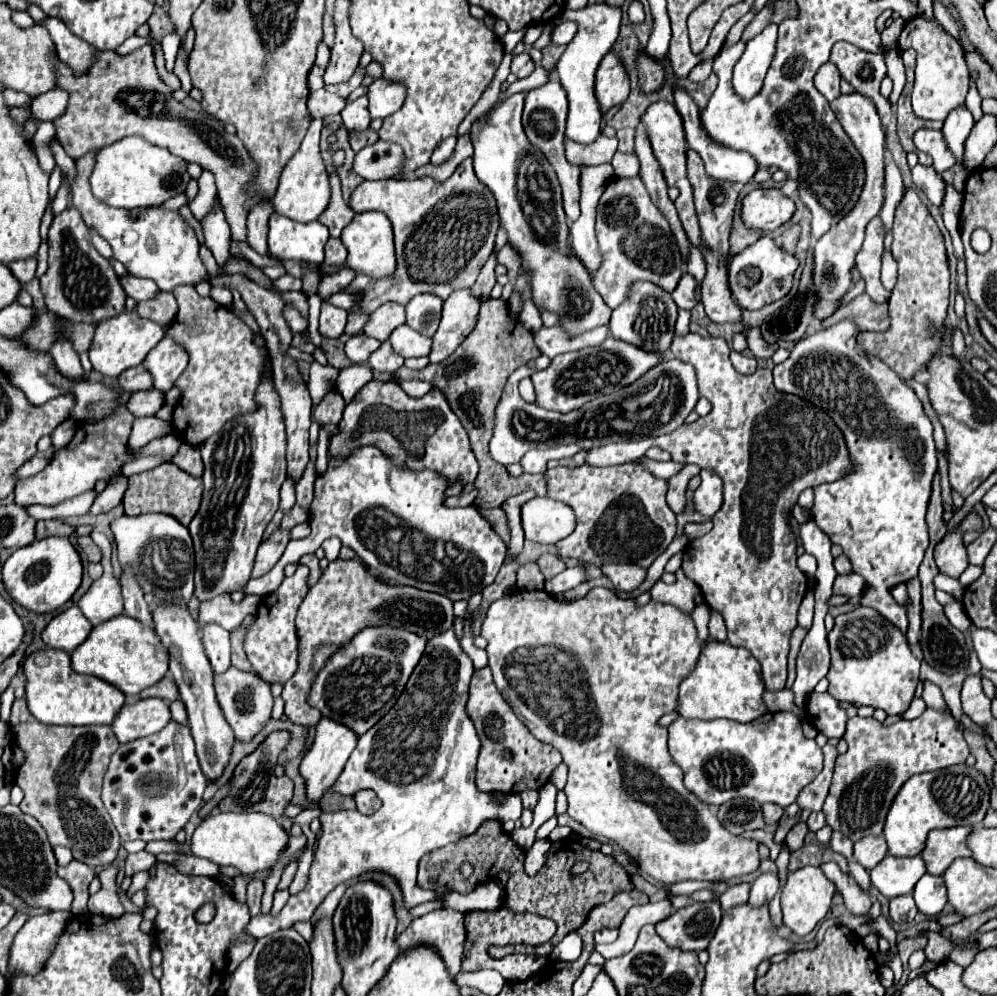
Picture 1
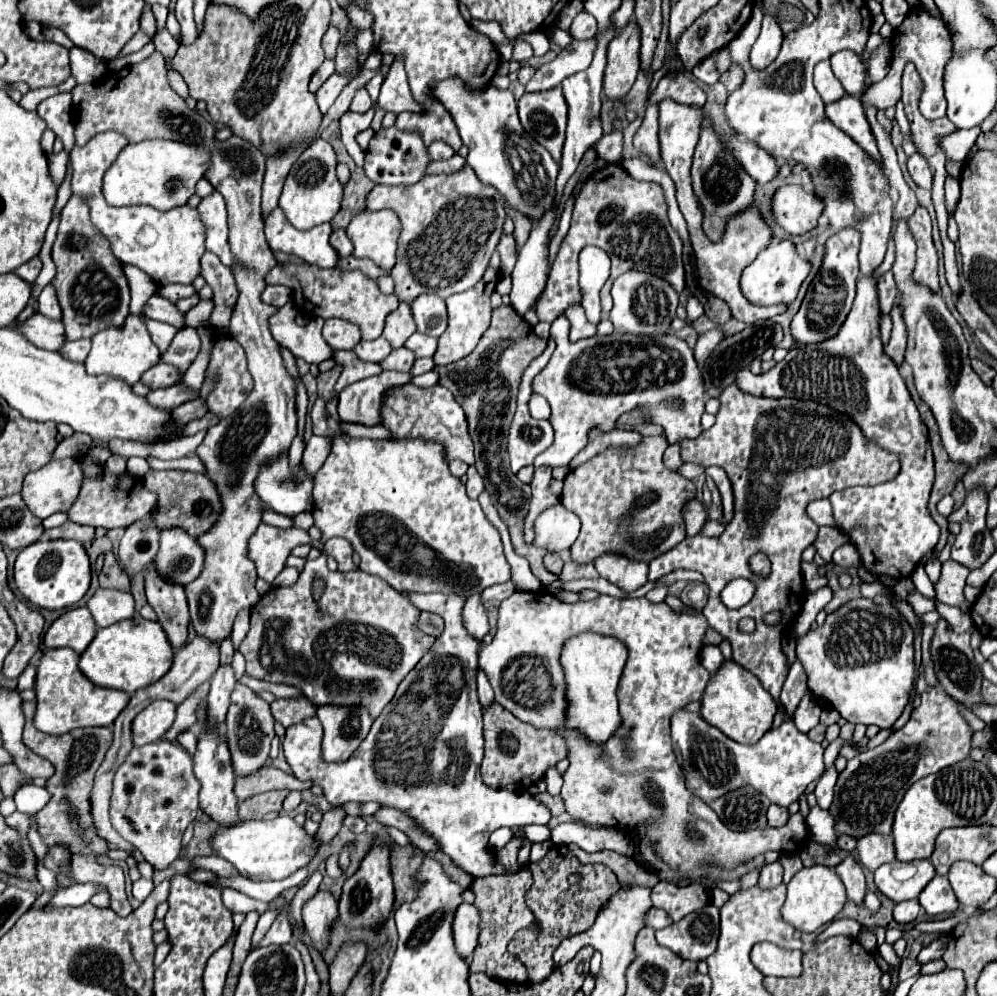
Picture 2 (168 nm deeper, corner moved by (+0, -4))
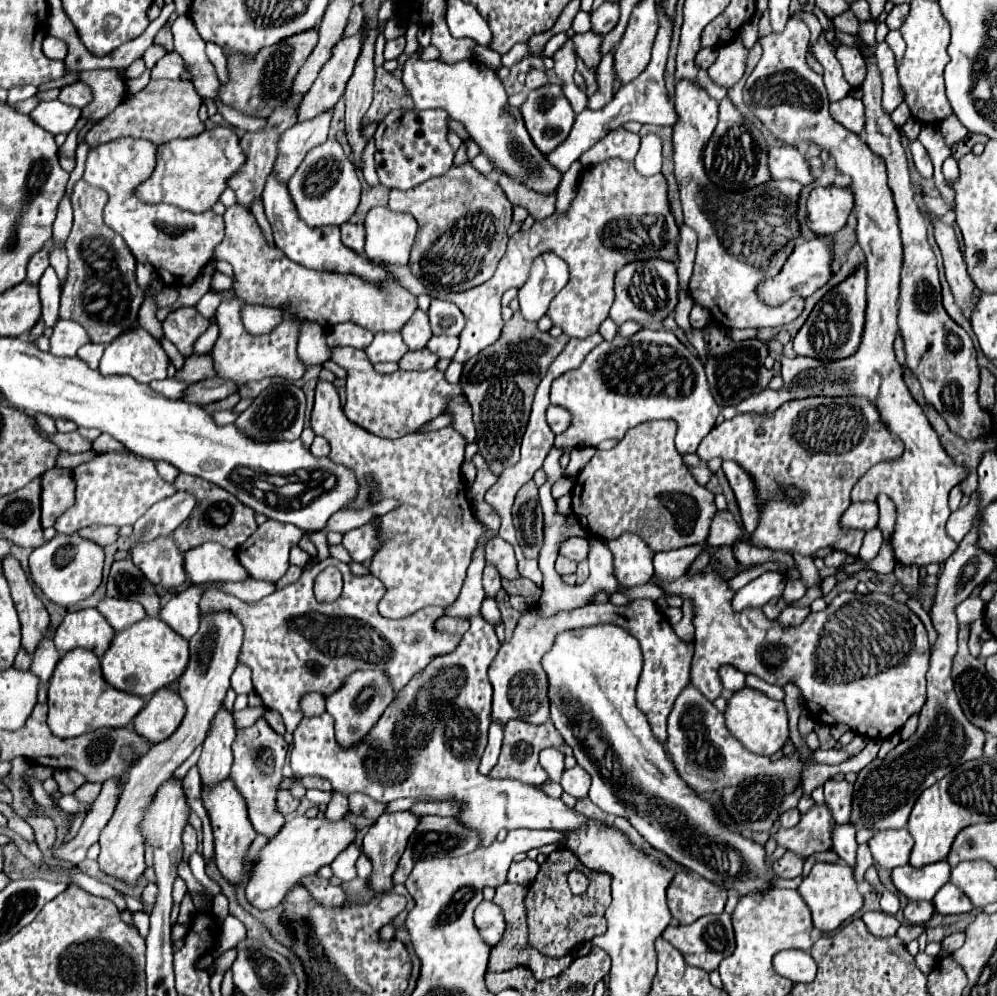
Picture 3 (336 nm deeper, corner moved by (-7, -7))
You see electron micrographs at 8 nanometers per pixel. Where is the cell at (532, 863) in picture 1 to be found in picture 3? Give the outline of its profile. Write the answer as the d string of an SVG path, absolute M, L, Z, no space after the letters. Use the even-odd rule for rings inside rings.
M504 883L500 887L496 887L496 895L494 895L494 903L498 907L502 907L504 917L506 917L506 933L500 939L498 945L492 947L490 953L490 963L488 969L490 971L506 971L512 969L516 965L526 965L536 979L548 979L548 977L556 977L560 975L570 963L572 963L572 955L564 955L560 959L546 959L546 955L542 955L540 951L536 951L530 943L528 943L528 925L526 925L526 909L524 909L524 897L526 897L526 887L522 885L514 885L514 883Z

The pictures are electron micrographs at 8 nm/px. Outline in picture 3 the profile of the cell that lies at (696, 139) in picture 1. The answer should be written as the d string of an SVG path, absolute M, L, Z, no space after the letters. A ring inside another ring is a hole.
M796 147L770 149L770 173L772 179L794 179L802 185L814 181L808 159Z

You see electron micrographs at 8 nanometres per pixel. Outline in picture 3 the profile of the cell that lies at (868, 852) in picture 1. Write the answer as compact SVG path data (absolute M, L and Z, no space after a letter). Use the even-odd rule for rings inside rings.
M902 827L900 831L878 831L870 841L868 841L870 849L872 849L872 857L874 861L884 867L884 869L894 869L900 865L908 863L910 851L914 847L914 839L908 833L906 827Z

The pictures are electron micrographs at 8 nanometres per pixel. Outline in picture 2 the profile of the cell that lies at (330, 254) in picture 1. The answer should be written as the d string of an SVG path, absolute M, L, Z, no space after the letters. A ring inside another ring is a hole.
M333 230L333 234L331 234L331 246L337 250L339 258L345 258L345 256L349 256L353 252L353 244L347 238L345 230Z

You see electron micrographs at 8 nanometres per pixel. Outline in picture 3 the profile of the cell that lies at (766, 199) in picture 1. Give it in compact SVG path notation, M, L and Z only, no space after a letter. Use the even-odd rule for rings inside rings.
M816 187L808 199L808 227L816 235L834 235L846 225L854 207L852 193L838 187Z

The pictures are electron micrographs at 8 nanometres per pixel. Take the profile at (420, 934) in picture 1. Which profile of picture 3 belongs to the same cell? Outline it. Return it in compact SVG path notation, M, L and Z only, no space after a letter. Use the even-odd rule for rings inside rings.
M482 901L482 903L476 907L474 921L476 921L476 927L478 927L482 939L484 939L488 945L496 945L496 943L502 939L504 929L506 929L506 923L504 923L502 909L500 909L496 903L492 903L492 901Z

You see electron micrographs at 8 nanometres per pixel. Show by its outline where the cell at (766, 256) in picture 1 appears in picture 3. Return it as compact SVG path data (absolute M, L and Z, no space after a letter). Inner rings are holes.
M816 237L810 241L800 241L794 247L794 253L788 257L784 269L772 277L762 281L758 287L758 295L766 305L780 305L784 301L788 301L790 297L798 295L798 297L810 297L814 291L818 291L820 287L824 287L828 283L828 279L832 277L832 239L830 237Z

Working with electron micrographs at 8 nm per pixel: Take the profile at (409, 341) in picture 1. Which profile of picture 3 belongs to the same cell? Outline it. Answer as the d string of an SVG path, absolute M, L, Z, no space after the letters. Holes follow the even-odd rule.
M432 337L428 341L428 349L432 353L436 353L438 357L446 357L446 359L452 359L456 349L458 349L458 337Z

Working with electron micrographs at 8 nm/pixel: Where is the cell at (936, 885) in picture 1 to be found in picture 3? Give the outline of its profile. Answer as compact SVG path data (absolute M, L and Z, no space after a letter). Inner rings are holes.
M946 883L934 897L934 907L942 915L958 915L958 913L968 913L972 911L972 901L952 883Z

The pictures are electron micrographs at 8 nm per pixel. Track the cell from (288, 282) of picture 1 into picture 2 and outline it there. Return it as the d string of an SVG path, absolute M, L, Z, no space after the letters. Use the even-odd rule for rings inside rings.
M267 286L261 294L261 300L273 306L283 306L285 302L289 302L293 298L293 292L289 292L285 286Z

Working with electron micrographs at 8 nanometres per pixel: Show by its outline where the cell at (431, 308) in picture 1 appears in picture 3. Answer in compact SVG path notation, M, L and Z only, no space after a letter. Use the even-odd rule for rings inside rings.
M432 299L428 317L434 335L460 335L466 323L462 311L454 303L442 299Z

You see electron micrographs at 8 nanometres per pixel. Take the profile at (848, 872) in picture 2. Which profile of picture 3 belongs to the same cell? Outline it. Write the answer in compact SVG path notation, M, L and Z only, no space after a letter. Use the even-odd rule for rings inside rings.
M862 843L858 845L858 865L854 869L854 875L856 875L856 881L864 881L864 873L866 869L872 865L872 853L870 853L870 847L868 843Z

